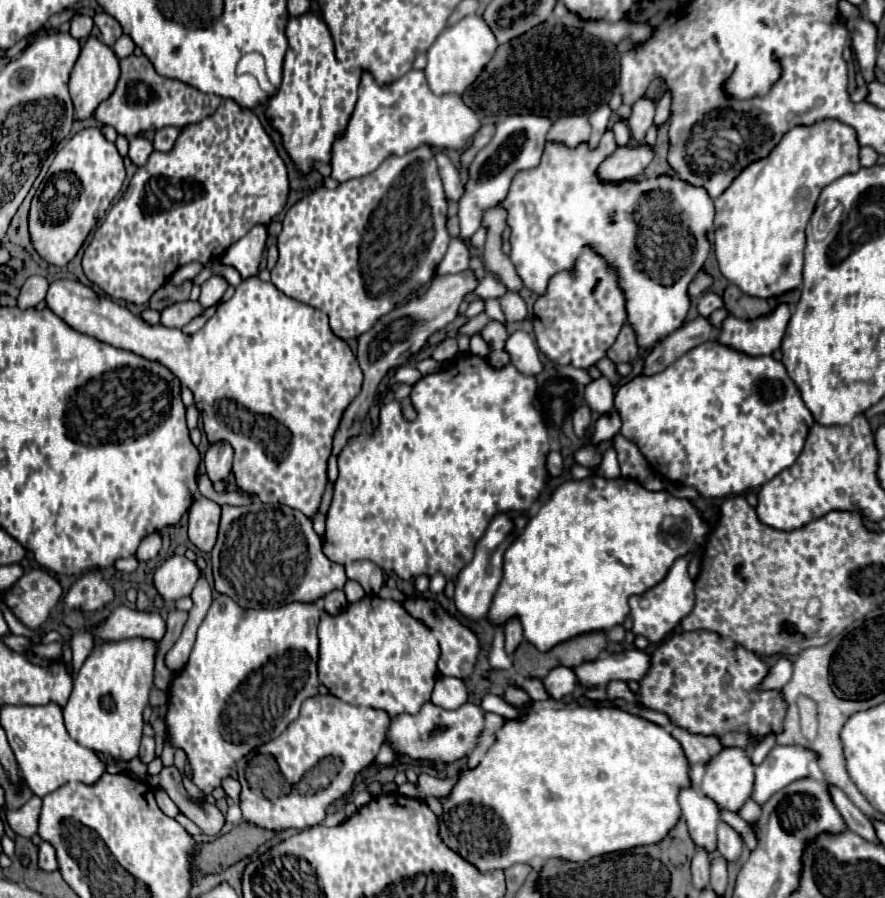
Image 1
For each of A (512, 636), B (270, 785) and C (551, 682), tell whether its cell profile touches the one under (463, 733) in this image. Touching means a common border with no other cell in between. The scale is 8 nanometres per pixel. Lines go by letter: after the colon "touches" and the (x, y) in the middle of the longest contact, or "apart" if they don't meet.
A: apart
B: touches (385, 728)
C: apart

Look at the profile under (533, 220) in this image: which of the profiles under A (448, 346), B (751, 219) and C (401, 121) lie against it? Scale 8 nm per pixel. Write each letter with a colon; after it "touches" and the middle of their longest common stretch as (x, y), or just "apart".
A: apart
B: touches (715, 214)
C: apart

